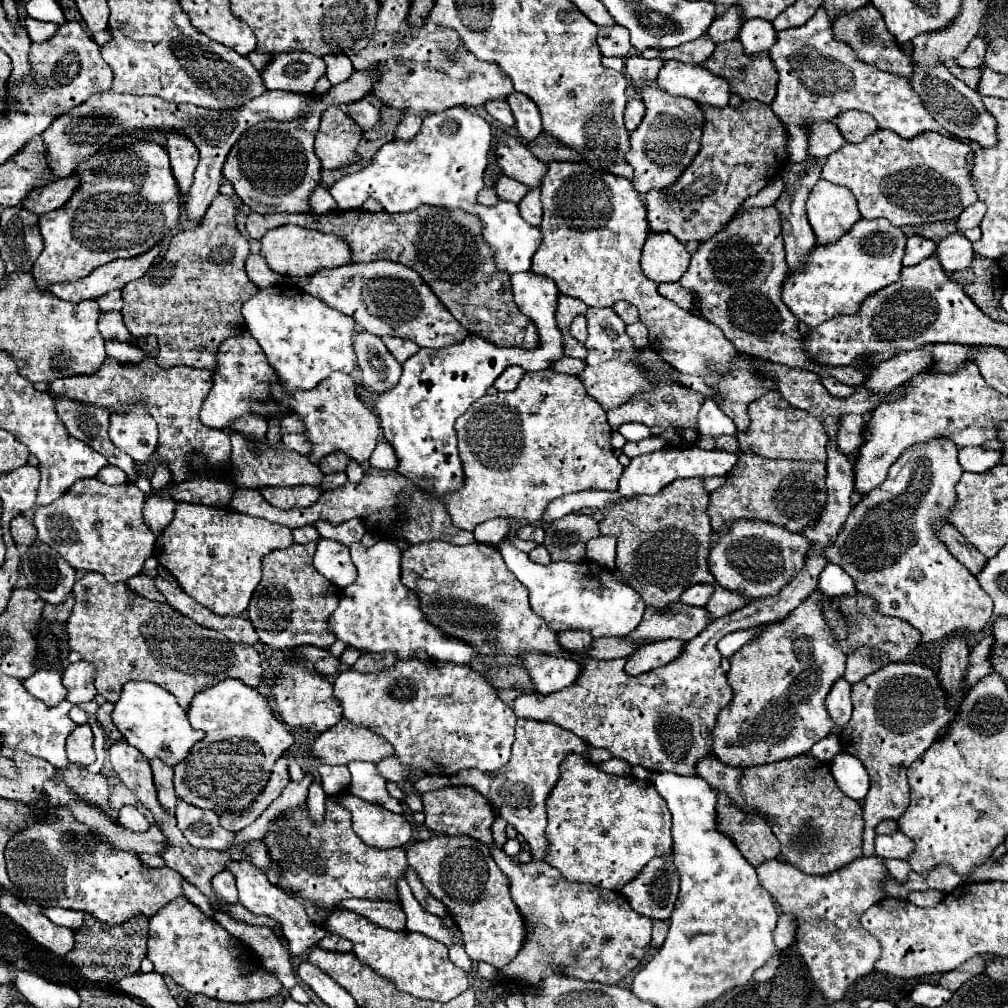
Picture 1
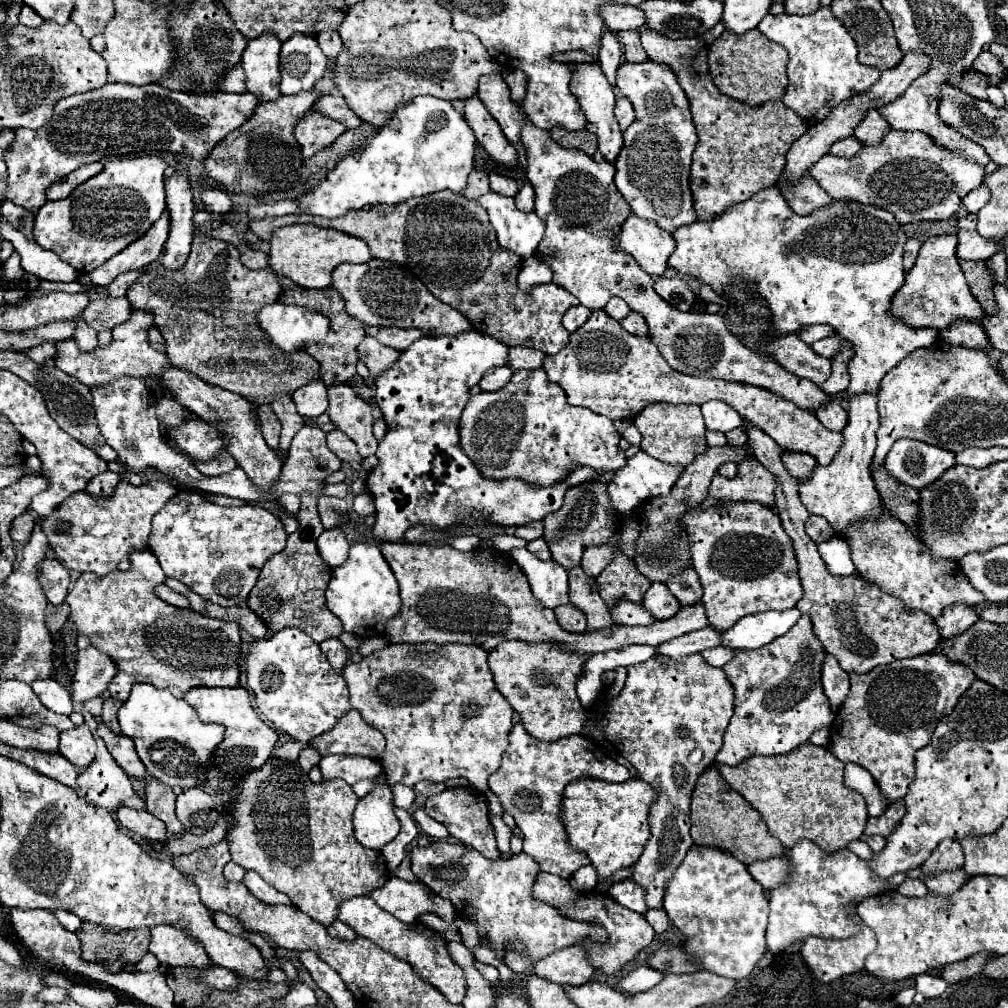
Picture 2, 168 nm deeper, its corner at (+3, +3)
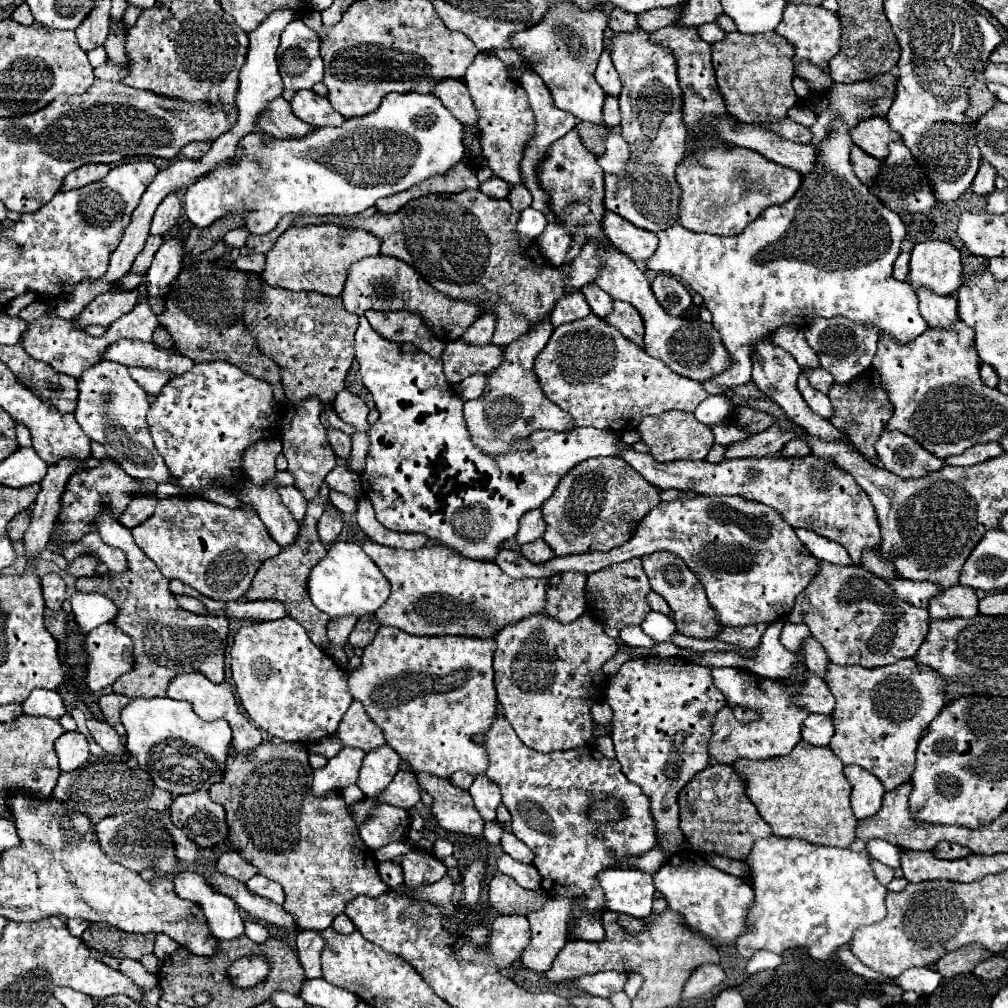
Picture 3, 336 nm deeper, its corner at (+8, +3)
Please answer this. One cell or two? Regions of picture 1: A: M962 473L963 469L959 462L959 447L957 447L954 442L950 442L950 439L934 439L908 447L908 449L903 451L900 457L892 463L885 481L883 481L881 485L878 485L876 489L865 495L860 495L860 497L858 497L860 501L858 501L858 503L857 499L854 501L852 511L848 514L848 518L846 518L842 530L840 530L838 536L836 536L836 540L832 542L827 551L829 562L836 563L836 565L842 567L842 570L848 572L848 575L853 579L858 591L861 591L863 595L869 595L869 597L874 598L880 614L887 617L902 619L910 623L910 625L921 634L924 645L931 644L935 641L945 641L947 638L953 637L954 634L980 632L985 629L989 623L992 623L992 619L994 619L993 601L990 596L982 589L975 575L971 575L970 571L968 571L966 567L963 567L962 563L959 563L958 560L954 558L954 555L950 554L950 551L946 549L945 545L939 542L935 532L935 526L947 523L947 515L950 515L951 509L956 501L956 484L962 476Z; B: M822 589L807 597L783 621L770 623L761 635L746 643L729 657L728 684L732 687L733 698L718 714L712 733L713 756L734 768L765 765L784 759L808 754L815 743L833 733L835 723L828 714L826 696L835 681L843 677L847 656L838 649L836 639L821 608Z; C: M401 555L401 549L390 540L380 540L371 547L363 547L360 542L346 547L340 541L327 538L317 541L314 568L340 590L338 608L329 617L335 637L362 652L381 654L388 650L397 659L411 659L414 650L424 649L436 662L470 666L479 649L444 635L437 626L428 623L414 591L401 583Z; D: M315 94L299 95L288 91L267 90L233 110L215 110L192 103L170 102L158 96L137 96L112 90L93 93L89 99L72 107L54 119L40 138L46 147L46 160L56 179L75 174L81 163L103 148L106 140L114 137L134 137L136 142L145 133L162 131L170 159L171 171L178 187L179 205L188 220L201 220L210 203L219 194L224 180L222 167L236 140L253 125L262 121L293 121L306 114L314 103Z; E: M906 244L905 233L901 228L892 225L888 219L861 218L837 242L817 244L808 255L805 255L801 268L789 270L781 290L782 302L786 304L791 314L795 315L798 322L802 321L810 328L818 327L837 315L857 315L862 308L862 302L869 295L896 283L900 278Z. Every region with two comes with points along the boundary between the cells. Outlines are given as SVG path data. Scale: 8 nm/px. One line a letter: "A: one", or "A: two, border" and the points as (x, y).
A: one
B: one
C: two, border (349, 547), (348, 551), (356, 570), (356, 576), (350, 584), (340, 590)
D: two, border (166, 134), (169, 131), (178, 131), (185, 135), (198, 153), (193, 181), (183, 207)
E: one

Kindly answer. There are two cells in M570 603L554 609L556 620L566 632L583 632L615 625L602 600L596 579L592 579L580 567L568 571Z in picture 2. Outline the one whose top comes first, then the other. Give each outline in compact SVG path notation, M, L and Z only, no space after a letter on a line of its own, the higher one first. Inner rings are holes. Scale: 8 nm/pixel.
M580 567L568 571L570 604L581 609L587 617L588 631L615 625L608 612L608 605L602 600L596 579L592 579Z
M573 604L562 605L554 609L556 620L566 632L583 634L588 631L587 617Z

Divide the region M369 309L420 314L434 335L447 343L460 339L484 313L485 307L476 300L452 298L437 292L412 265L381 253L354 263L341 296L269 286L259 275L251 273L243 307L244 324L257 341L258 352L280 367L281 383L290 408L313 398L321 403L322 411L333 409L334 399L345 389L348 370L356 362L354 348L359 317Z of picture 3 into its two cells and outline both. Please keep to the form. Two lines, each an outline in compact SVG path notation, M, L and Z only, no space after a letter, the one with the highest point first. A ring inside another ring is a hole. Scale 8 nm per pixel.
M381 253L364 257L358 263L354 263L346 278L341 297L346 311L358 317L369 309L380 312L409 311L420 314L421 319L431 326L434 335L445 343L460 339L460 336L477 318L480 318L485 309L476 300L452 298L437 292L412 265Z
M251 273L245 294L243 320L248 333L257 341L256 349L280 367L280 377L290 408L307 399L317 399L322 411L333 409L336 396L345 389L348 370L355 363L355 333L359 317L346 311L341 296L327 296L313 291L293 292L287 288L269 286L259 275Z

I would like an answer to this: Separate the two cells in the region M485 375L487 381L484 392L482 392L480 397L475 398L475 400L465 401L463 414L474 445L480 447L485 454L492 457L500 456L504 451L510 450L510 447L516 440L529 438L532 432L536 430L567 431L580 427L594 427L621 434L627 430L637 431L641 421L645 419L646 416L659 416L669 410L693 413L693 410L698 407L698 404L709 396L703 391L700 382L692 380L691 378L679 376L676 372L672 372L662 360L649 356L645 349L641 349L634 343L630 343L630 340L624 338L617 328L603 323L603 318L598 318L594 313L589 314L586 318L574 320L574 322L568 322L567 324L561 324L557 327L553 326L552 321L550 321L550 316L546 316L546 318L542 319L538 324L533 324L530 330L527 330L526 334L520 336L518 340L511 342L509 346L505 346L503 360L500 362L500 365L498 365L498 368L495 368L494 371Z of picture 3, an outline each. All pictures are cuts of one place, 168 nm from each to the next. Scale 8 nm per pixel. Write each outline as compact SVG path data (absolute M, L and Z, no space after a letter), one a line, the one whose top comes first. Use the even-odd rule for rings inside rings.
M594 313L555 327L533 366L543 396L571 417L574 428L594 427L621 434L627 430L637 431L646 416L659 416L669 410L693 413L698 404L709 396L700 382L672 372L662 360L649 356L645 349L630 343L617 328L603 323L603 318Z
M546 316L538 324L533 324L518 340L505 346L503 360L498 368L485 374L487 381L484 392L475 400L465 401L463 414L472 441L485 454L500 456L504 451L510 450L516 440L529 438L536 430L574 429L571 417L543 396L538 379L534 375L533 364L536 356L546 347L554 328L550 316Z

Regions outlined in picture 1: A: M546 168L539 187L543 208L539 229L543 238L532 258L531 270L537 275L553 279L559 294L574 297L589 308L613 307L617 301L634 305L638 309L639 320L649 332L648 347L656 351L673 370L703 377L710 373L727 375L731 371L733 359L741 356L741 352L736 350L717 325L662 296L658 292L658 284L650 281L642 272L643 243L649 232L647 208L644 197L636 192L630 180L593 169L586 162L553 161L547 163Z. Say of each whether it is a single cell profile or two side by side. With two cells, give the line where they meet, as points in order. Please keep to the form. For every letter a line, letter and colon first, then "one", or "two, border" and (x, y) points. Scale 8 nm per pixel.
A: one

